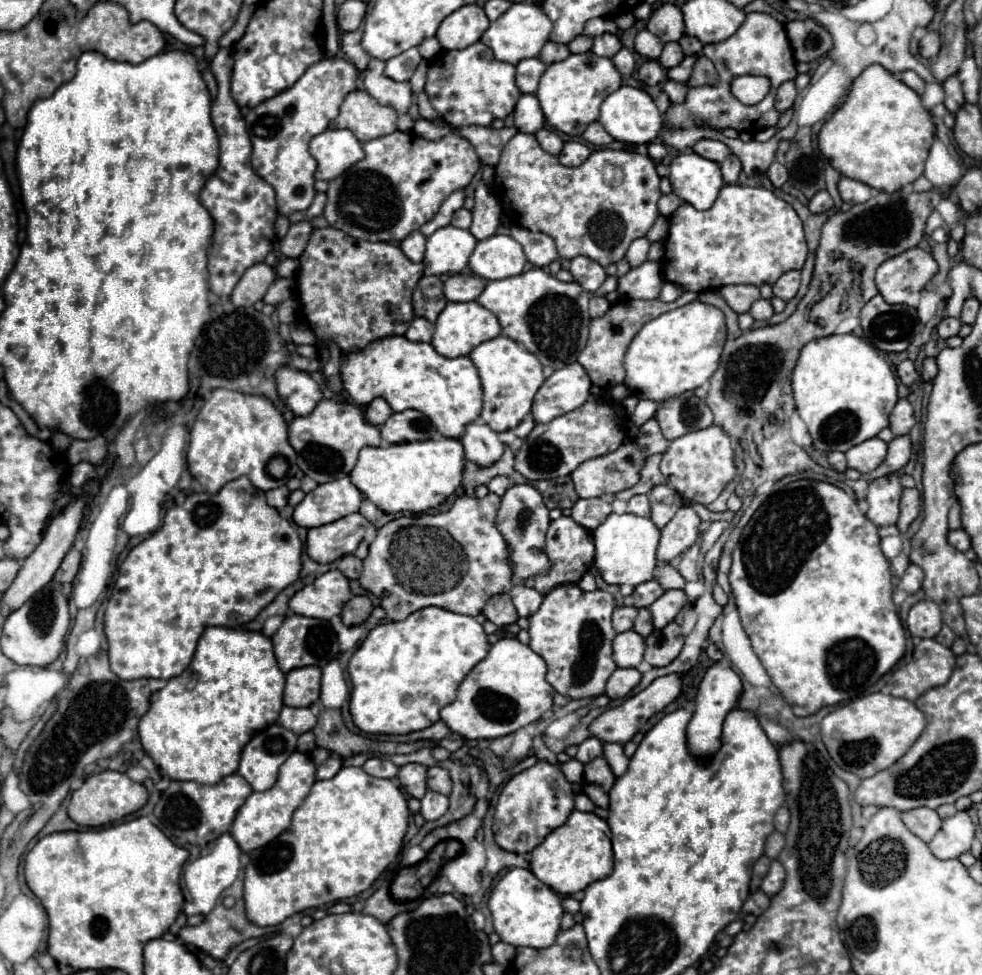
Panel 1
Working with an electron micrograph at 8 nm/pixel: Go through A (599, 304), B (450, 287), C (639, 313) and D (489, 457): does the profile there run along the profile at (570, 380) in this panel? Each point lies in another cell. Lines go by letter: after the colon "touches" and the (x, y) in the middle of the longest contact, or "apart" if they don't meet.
A: apart
B: apart
C: touches (585, 371)
D: apart

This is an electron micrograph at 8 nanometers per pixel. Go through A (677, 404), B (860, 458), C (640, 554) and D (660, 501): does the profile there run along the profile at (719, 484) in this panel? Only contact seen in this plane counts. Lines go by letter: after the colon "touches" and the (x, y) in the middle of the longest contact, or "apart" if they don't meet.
A: touches (691, 431)
B: apart
C: apart
D: touches (672, 488)

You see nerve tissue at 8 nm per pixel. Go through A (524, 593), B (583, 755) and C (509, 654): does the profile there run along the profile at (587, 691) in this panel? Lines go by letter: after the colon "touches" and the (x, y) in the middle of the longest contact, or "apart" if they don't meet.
A: touches (538, 607)
B: apart
C: touches (546, 666)

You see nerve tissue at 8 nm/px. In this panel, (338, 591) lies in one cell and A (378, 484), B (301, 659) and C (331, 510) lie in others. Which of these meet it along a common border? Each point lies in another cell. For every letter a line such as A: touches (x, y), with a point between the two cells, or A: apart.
A: apart
B: touches (309, 616)
C: apart

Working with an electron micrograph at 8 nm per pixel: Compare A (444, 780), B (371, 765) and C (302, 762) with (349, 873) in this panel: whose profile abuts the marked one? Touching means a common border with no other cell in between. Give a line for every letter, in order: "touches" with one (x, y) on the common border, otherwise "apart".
A: apart
B: touches (375, 776)
C: touches (289, 824)

